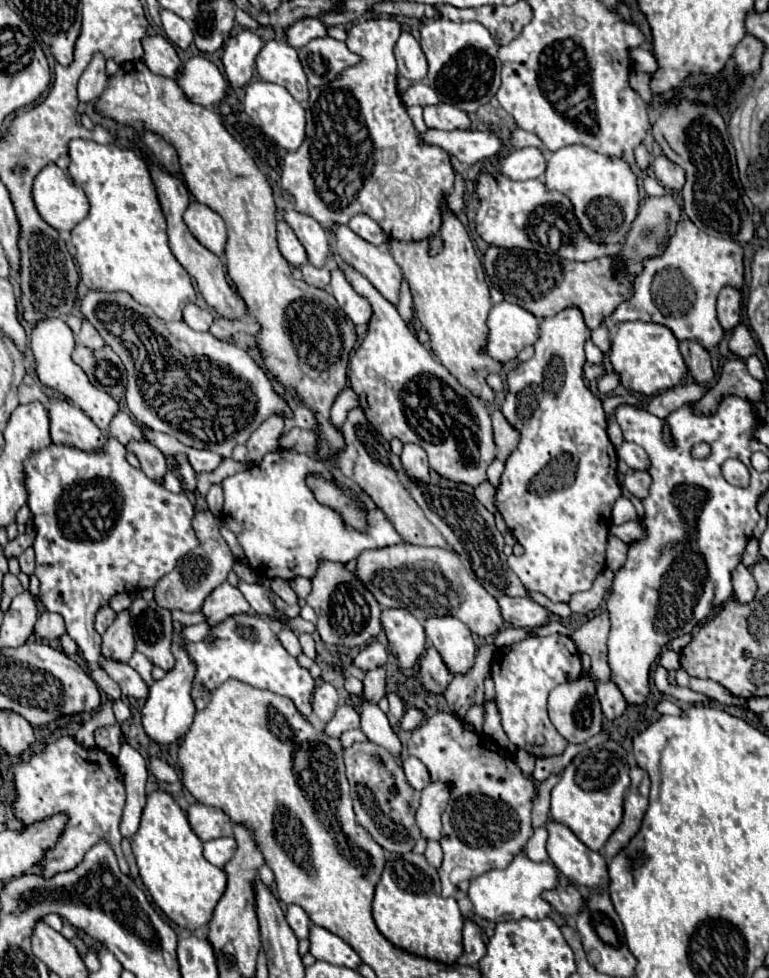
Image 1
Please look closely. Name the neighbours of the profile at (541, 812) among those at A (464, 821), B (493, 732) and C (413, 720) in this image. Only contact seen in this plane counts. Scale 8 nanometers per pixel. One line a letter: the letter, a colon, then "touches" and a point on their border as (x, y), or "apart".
A: touches (532, 805)
B: apart
C: apart

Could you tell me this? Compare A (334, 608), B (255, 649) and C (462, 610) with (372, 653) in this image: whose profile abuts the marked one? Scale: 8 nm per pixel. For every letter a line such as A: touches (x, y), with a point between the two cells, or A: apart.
A: touches (368, 643)
B: apart
C: apart

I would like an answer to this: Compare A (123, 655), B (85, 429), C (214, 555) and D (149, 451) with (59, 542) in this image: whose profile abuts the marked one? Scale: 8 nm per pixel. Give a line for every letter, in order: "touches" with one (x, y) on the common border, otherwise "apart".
A: touches (108, 658)
B: touches (80, 448)
C: touches (187, 552)
D: touches (148, 477)

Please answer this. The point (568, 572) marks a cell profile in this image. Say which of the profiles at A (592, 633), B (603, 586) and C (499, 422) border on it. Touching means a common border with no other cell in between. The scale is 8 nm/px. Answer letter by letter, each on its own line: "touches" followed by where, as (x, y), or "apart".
A: apart
B: touches (586, 589)
C: touches (514, 428)

